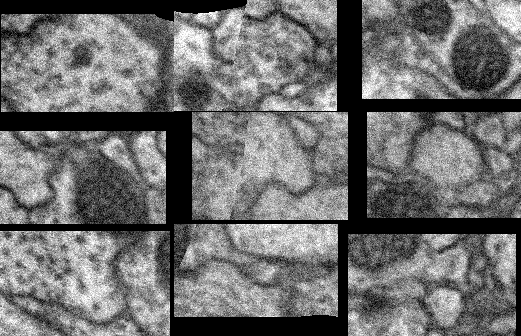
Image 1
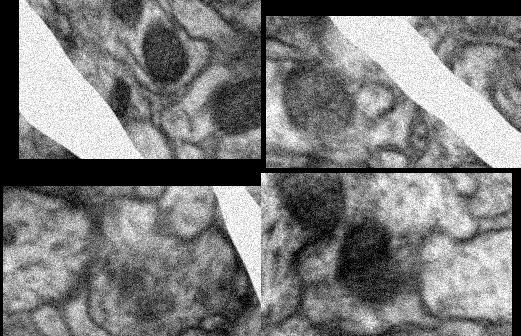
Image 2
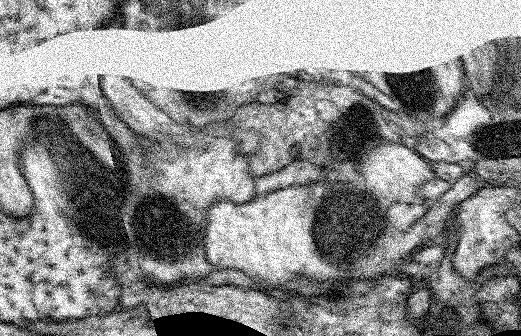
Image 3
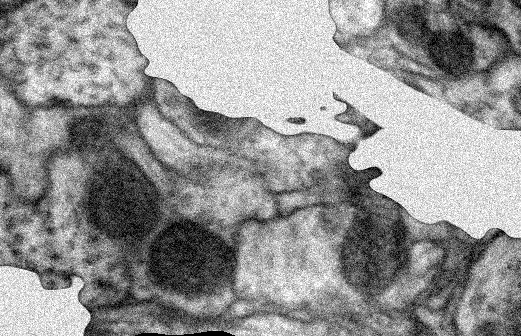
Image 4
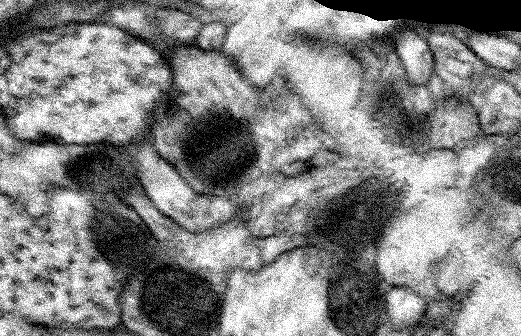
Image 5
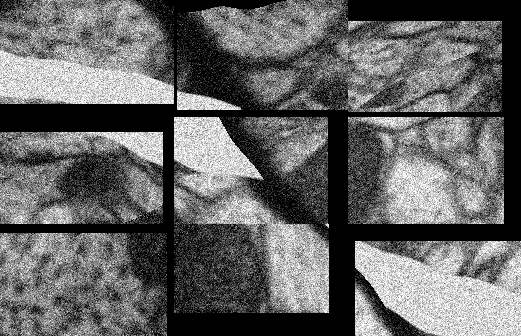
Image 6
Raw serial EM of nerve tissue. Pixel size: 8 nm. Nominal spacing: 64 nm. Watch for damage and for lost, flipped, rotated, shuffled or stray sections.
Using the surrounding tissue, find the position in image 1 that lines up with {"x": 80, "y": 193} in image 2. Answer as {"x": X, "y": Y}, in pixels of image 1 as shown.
{"x": 153, "y": 23}

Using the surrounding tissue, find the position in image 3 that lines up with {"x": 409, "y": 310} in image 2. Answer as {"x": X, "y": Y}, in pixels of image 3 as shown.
{"x": 196, "y": 259}

